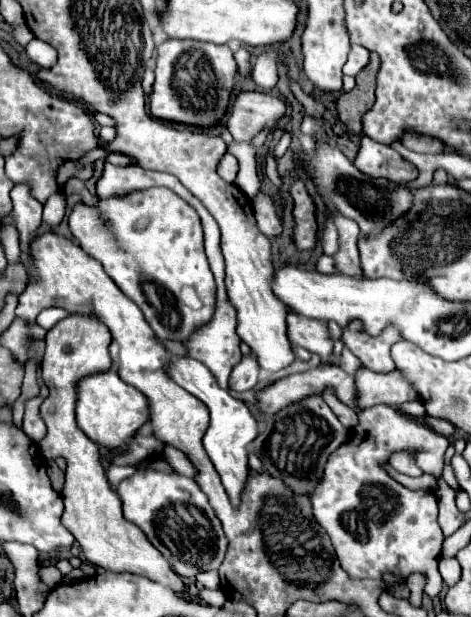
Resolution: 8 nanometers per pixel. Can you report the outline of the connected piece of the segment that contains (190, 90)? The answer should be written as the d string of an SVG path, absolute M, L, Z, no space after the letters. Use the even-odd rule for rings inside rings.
M166 40L156 50L156 80L150 94L150 112L156 118L192 124L200 128L214 126L228 108L230 92L236 84L236 60L226 44L208 44L200 40Z

